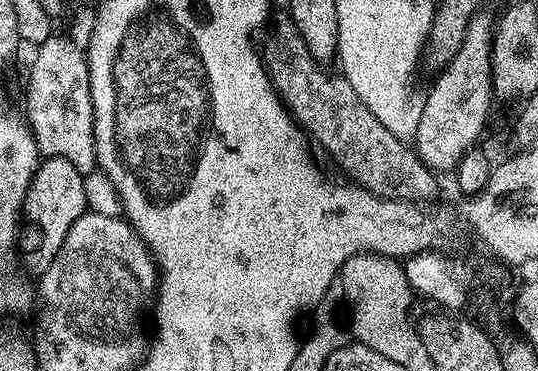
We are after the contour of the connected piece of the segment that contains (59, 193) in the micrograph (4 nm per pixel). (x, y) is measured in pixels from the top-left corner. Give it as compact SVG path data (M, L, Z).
M45 158L34 173L30 190L26 193L24 228L20 233L20 249L24 254L25 264L30 264L37 271L45 271L56 259L60 247L64 247L64 239L72 223L76 223L76 219L80 219L80 215L87 212L87 209L84 174L68 159Z

